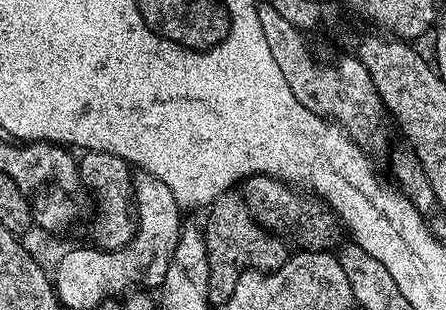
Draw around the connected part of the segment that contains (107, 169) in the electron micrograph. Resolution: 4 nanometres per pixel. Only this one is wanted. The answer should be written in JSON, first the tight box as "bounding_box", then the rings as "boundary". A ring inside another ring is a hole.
{"bounding_box":[79,151,135,251],"boundary":[[[85,151],[79,159],[81,180],[95,200],[92,242],[106,251],[125,247],[132,241],[135,228],[135,211],[133,200],[133,174],[131,164],[115,153],[102,151]],[[97,211],[97,216],[96,215]]]}

